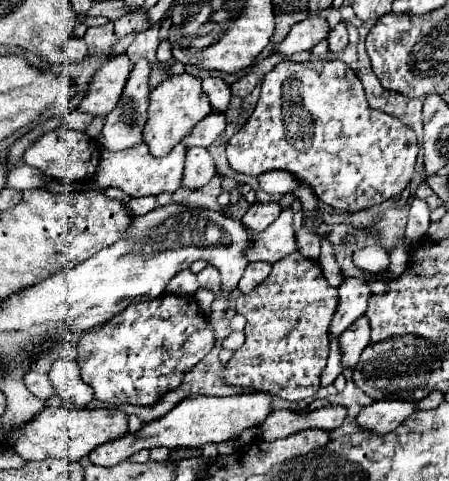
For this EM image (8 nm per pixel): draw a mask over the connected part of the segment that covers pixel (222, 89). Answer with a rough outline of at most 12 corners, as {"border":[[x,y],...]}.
{"border":[[204,79],[202,89],[210,105],[224,113],[230,87],[222,79]]}

